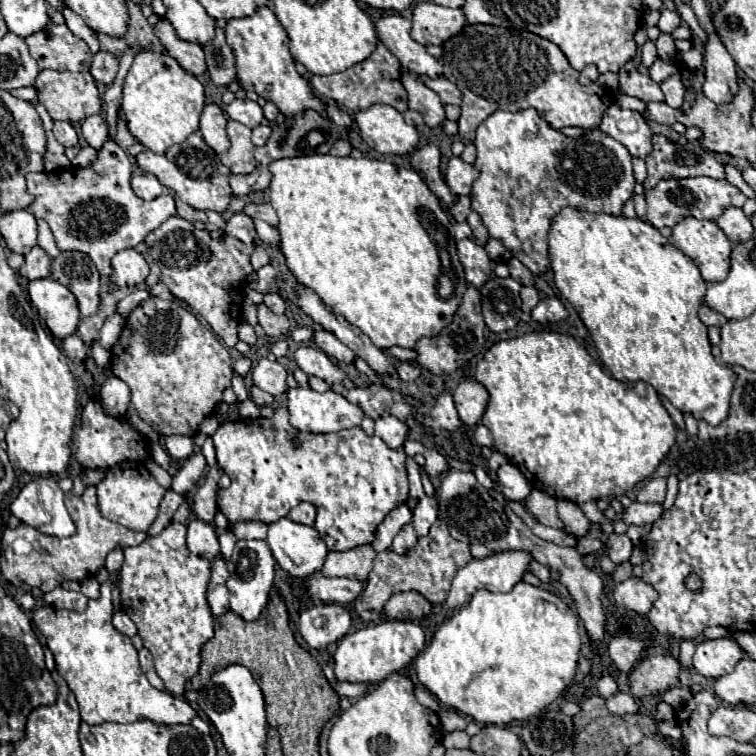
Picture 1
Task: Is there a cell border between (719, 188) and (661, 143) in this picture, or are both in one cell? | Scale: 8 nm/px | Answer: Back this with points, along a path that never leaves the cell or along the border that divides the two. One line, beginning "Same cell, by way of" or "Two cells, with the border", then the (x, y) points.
Two cells, with the border (645, 193), (653, 189), (656, 183), (659, 183), (662, 179), (685, 179), (701, 176), (711, 177), (712, 179), (725, 179)

